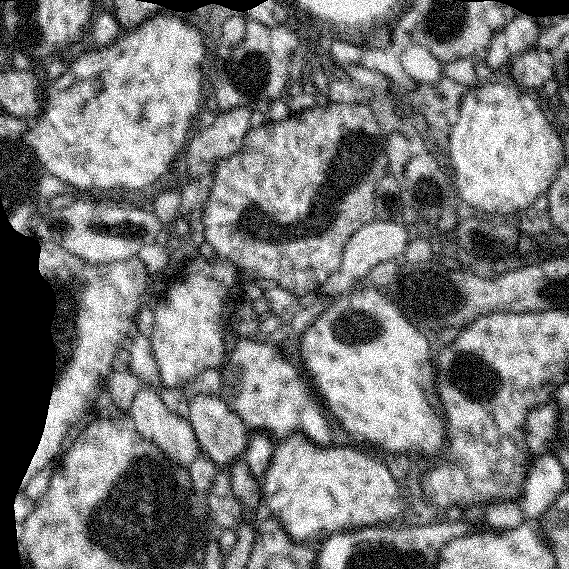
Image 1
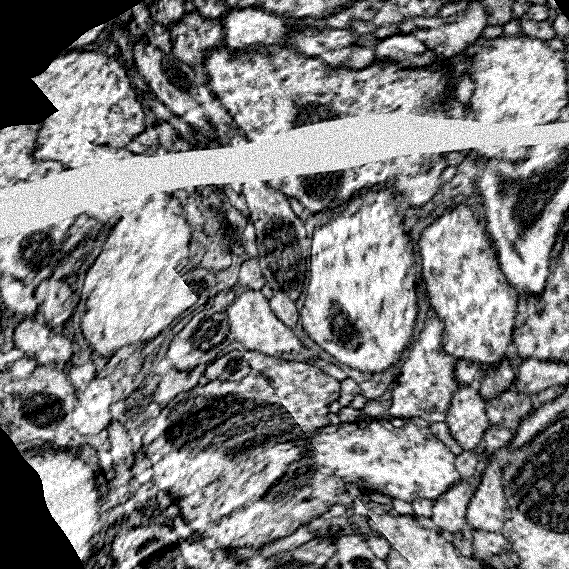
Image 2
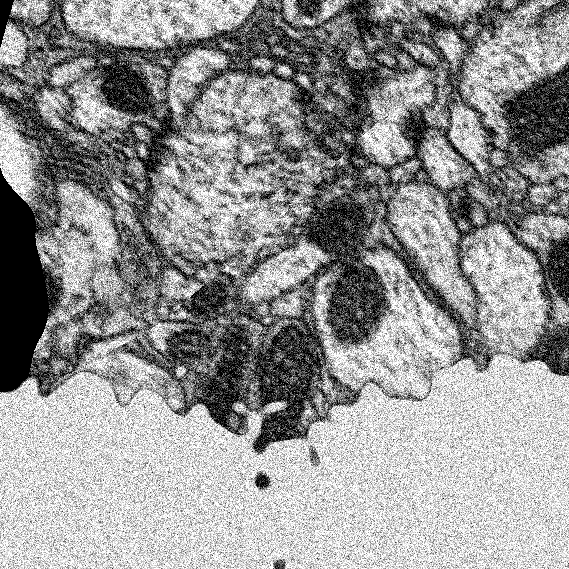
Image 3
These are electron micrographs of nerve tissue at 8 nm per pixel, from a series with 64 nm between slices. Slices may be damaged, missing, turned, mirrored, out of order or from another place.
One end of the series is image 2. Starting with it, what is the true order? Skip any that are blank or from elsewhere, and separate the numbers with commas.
2, 1, 3

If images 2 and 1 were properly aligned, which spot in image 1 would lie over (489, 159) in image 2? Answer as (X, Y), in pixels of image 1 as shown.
(434, 547)

